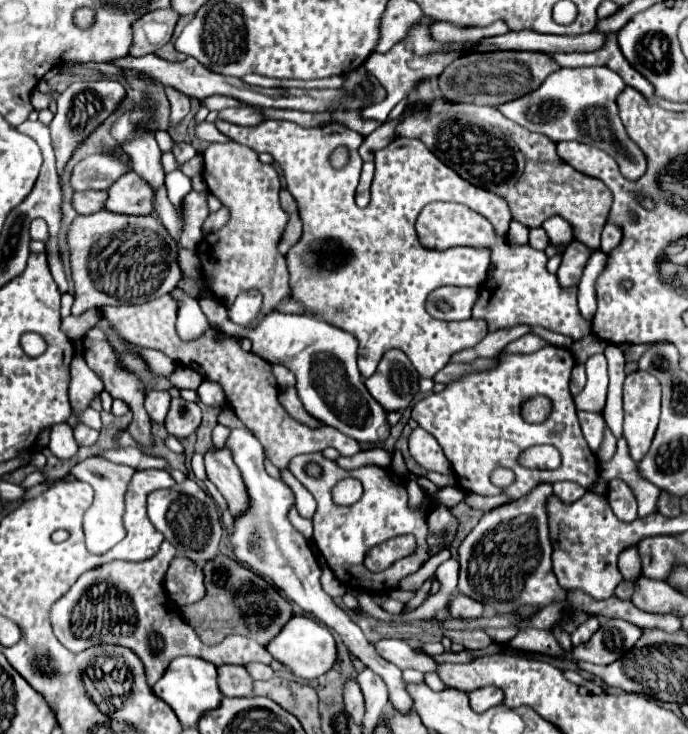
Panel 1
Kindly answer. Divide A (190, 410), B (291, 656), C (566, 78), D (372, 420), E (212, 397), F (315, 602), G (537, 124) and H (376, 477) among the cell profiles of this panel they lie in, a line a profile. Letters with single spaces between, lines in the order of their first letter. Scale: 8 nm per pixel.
A
B
C G
D
E
F
H

